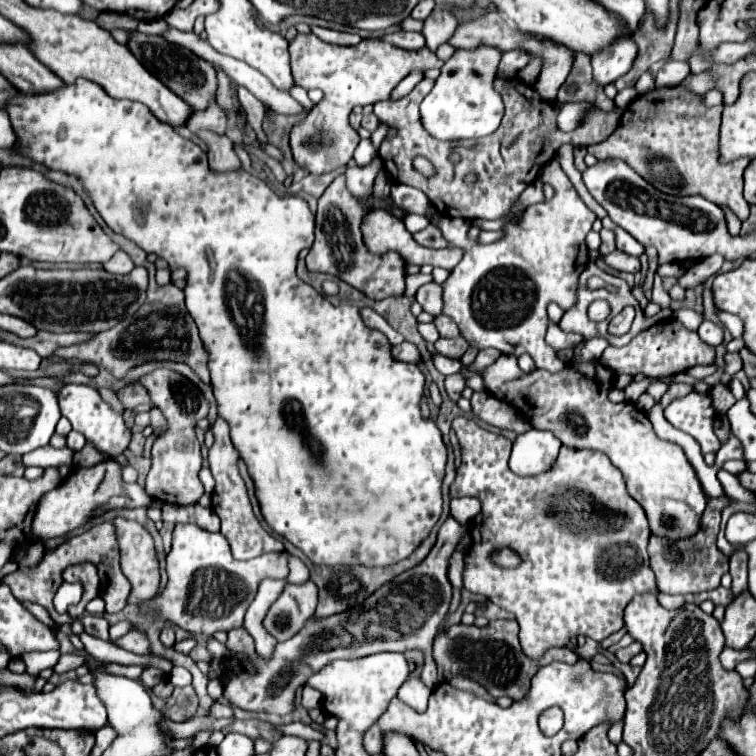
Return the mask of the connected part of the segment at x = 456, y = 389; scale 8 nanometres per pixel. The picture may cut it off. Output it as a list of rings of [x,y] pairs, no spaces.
[[[452,374],[452,376],[446,376],[444,386],[446,386],[446,392],[448,392],[450,400],[452,400],[452,402],[458,402],[460,392],[464,390],[464,386],[466,386],[466,384],[464,384],[464,378],[462,378],[460,374]]]

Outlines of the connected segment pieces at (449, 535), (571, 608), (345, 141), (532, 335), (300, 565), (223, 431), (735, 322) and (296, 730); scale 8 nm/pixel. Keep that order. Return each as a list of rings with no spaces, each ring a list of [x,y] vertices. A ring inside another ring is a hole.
[[[452,516],[438,530],[436,546],[430,554],[414,568],[402,572],[398,578],[380,586],[366,604],[362,604],[362,614],[334,614],[330,618],[310,618],[306,626],[286,642],[278,642],[274,648],[274,658],[258,658],[254,650],[254,640],[244,628],[228,632],[228,656],[222,658],[222,686],[224,698],[242,710],[250,712],[268,712],[268,714],[290,714],[294,712],[294,696],[300,686],[308,682],[312,674],[322,670],[326,664],[338,658],[362,658],[374,652],[406,652],[420,650],[424,654],[424,666],[420,670],[422,682],[434,690],[438,686],[436,664],[432,660],[432,640],[442,624],[450,598],[452,586],[448,582],[448,558],[456,550],[456,544],[464,532],[464,526],[458,524]],[[246,660],[254,664],[254,674],[246,668]]]
[[[464,416],[452,420],[452,430],[456,432],[462,450],[462,464],[456,468],[456,478],[450,484],[450,498],[474,496],[482,502],[482,520],[470,522],[468,526],[472,546],[466,552],[466,570],[462,578],[464,588],[472,594],[486,596],[490,602],[514,614],[520,626],[520,646],[530,658],[540,658],[548,648],[568,646],[570,638],[580,634],[602,642],[610,634],[618,632],[624,626],[624,608],[632,596],[656,590],[656,578],[648,566],[646,544],[650,528],[646,514],[628,494],[622,474],[612,466],[610,458],[596,450],[562,446],[558,460],[550,470],[546,470],[546,474],[518,476],[508,466],[512,448],[508,438],[488,432]],[[500,548],[516,552],[520,564],[516,568],[498,566],[494,562],[494,552]]]
[[[296,34],[296,38],[290,42],[290,60],[292,78],[298,86],[320,88],[324,92],[324,98],[290,130],[290,148],[294,162],[310,174],[324,174],[326,170],[346,166],[352,160],[360,136],[342,132],[352,132],[348,116],[354,106],[386,100],[390,96],[390,90],[394,90],[396,84],[406,78],[406,74],[410,74],[410,70],[428,70],[442,66],[442,60],[438,60],[434,52],[426,50],[426,46],[412,52],[390,46],[378,38],[366,38],[356,46],[340,46],[322,42],[314,34]]]
[[[550,160],[542,168],[540,180],[554,188],[554,198],[550,202],[540,202],[540,204],[528,206],[524,210],[520,222],[506,224],[504,236],[492,244],[482,246],[482,244],[466,238],[466,220],[464,218],[442,216],[438,228],[442,230],[444,238],[450,242],[450,246],[464,248],[464,258],[450,272],[448,280],[442,284],[444,314],[448,314],[458,324],[460,334],[466,338],[466,342],[472,348],[476,348],[476,350],[496,348],[502,354],[514,354],[514,356],[520,356],[526,352],[532,356],[532,360],[536,362],[538,368],[544,368],[548,372],[560,372],[566,364],[556,356],[556,352],[550,346],[544,346],[544,312],[550,302],[556,302],[564,310],[574,306],[578,278],[588,262],[588,248],[584,244],[584,238],[590,232],[596,216],[580,200],[572,182],[568,180],[562,166],[556,160]]]
[[[290,556],[290,574],[286,576],[286,582],[288,584],[304,584],[308,578],[310,578],[310,570],[306,568],[306,564],[300,558]]]
[[[216,418],[216,422],[212,424],[212,434],[214,434],[214,444],[210,446],[210,454],[208,454],[210,470],[212,470],[212,476],[216,480],[216,488],[212,494],[212,508],[218,514],[218,518],[222,520],[222,534],[230,542],[234,558],[236,560],[250,560],[250,558],[256,558],[256,556],[266,554],[266,552],[284,550],[282,542],[272,538],[260,526],[260,522],[256,520],[256,516],[252,512],[252,504],[250,504],[244,480],[238,474],[238,452],[234,450],[232,442],[230,442],[228,424],[222,418]]]
[[[718,312],[718,316],[720,316],[720,322],[730,330],[730,334],[732,334],[734,338],[742,338],[744,326],[742,326],[742,320],[740,320],[738,316],[728,314],[728,312]]]
[[[286,724],[286,726],[280,726],[280,730],[284,734],[296,734],[296,736],[302,736],[306,740],[322,740],[324,738],[322,730],[314,730],[314,728],[304,726],[304,724]]]

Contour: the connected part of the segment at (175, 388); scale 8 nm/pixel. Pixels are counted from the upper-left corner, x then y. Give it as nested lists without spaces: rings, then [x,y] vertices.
[[[156,370],[154,374],[142,378],[142,386],[148,388],[152,402],[168,422],[164,436],[158,436],[152,444],[152,466],[146,476],[146,492],[148,496],[170,504],[196,504],[204,494],[204,486],[198,480],[202,454],[194,430],[196,422],[208,416],[208,402],[192,382],[170,370]]]

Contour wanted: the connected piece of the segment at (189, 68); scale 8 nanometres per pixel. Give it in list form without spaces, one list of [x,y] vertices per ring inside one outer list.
[[[128,30],[126,46],[152,76],[156,76],[164,86],[168,86],[176,96],[180,96],[192,108],[204,110],[214,100],[216,86],[218,86],[216,70],[212,68],[212,64],[198,58],[194,52],[190,52],[182,46],[170,44],[162,36],[150,36],[150,34],[142,34],[138,30]]]

